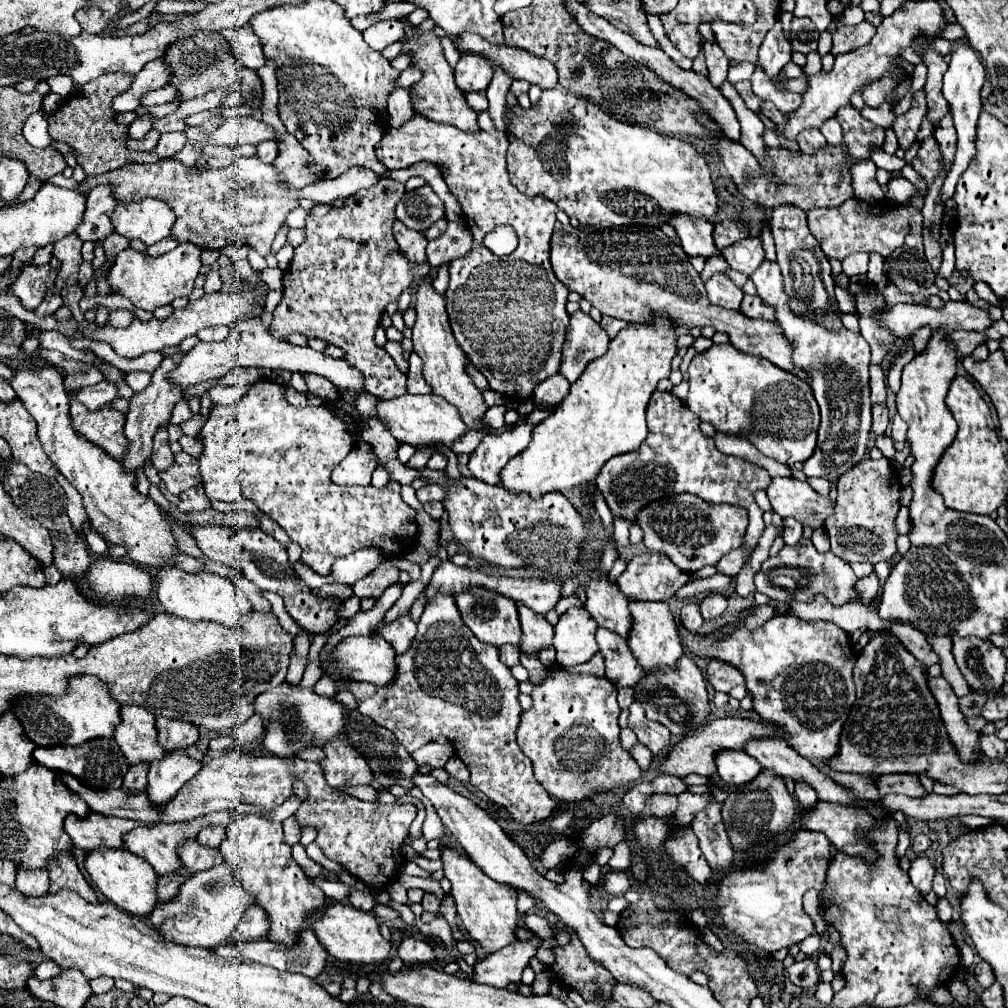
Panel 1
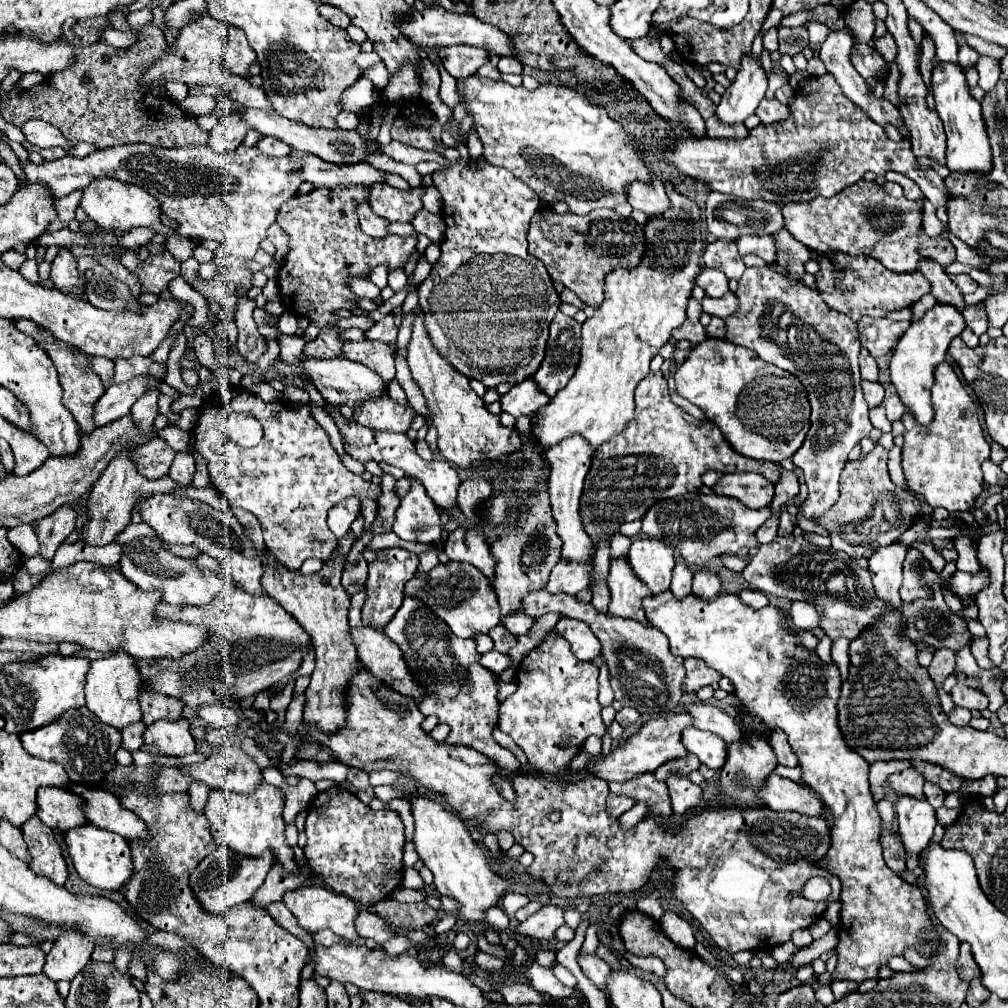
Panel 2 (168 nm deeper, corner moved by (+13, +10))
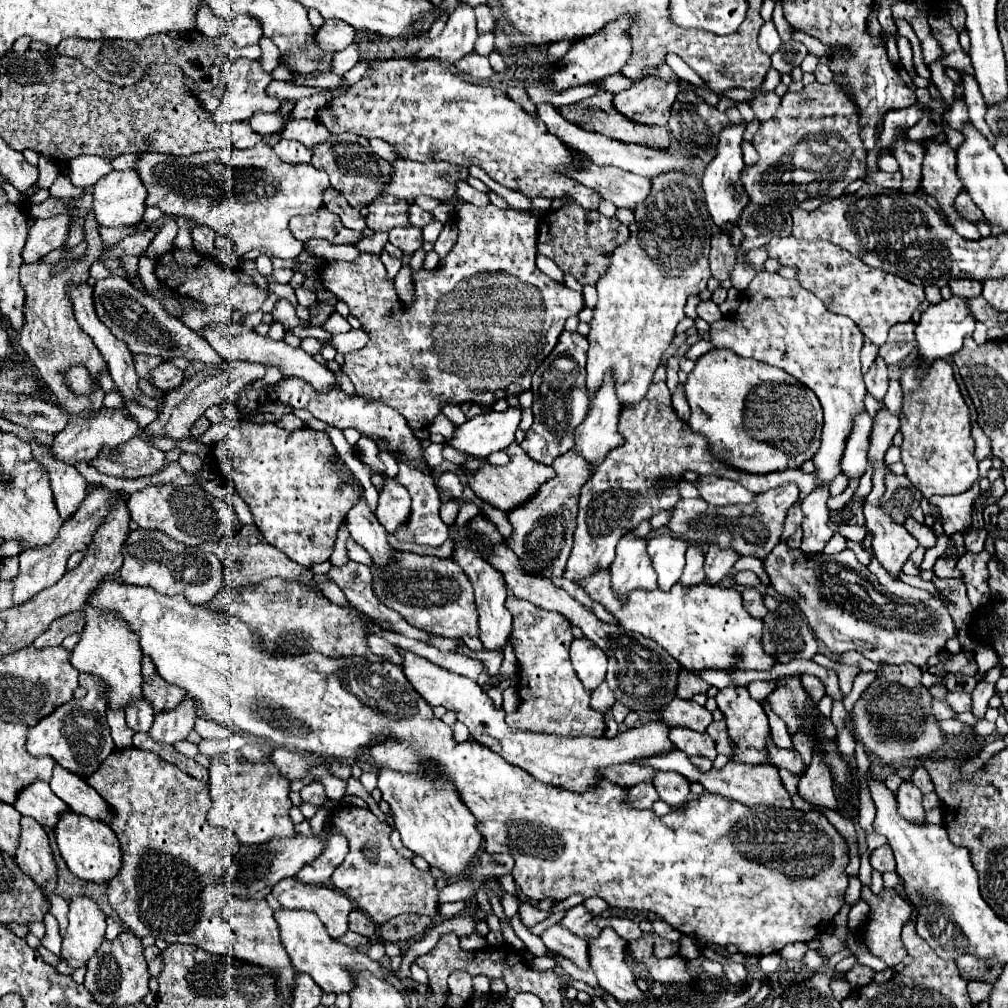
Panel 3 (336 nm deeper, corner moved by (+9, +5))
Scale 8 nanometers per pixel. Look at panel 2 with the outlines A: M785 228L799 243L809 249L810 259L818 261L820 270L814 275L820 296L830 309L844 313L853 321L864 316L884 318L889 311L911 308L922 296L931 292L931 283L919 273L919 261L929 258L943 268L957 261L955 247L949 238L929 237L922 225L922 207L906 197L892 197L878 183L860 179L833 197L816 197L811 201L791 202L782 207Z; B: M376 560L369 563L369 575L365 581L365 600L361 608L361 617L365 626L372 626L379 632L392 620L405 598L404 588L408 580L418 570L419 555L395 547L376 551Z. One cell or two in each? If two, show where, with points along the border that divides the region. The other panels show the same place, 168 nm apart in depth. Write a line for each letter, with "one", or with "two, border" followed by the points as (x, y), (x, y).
A: two, border (809, 250), (826, 252), (836, 249), (850, 254), (867, 254), (890, 271), (918, 272)
B: one

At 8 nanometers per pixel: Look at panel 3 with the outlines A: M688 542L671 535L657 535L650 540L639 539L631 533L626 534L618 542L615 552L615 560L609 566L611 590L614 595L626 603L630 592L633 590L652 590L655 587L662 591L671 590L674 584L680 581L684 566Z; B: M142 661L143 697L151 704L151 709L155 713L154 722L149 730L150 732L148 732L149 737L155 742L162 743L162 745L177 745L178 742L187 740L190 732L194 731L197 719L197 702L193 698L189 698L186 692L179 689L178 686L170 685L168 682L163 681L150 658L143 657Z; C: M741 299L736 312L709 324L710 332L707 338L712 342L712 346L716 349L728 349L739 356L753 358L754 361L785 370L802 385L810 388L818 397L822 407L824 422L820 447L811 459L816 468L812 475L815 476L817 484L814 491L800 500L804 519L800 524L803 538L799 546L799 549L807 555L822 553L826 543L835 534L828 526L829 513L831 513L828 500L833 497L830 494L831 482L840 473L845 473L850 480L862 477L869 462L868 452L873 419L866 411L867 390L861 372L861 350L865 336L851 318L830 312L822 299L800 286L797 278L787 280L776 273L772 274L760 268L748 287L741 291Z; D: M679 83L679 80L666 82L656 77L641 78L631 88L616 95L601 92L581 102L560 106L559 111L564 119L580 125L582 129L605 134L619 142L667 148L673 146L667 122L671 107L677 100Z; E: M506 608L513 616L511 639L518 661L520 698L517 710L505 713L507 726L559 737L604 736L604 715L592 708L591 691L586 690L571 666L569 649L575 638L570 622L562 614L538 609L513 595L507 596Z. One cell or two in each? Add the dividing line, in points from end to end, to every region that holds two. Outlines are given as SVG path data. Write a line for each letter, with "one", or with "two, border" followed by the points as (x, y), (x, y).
A: two, border (647, 540), (646, 552), (654, 570), (657, 586)
B: two, border (187, 697), (172, 709), (155, 713)
C: two, border (865, 412), (859, 413), (853, 419), (853, 429), (845, 443), (840, 463), (843, 472)
D: two, border (615, 95), (612, 99), (613, 104), (628, 117), (641, 123), (666, 125)
E: one

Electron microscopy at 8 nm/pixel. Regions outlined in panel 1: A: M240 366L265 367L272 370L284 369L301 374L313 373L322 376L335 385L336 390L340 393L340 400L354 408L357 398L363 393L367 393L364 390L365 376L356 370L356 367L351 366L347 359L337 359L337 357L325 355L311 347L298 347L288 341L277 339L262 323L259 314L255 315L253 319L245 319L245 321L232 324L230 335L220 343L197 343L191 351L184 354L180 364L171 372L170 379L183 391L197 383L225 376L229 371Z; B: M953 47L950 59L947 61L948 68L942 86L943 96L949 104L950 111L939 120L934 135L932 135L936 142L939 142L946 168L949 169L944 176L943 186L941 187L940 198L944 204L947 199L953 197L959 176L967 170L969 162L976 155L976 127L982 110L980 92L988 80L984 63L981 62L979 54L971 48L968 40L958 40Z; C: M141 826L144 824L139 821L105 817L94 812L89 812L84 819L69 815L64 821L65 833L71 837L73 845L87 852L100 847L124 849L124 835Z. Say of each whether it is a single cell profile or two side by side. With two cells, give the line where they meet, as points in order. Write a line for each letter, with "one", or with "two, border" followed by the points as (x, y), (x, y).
A: one
B: two, border (950, 109), (951, 121), (955, 129), (955, 154), (949, 168)
C: one

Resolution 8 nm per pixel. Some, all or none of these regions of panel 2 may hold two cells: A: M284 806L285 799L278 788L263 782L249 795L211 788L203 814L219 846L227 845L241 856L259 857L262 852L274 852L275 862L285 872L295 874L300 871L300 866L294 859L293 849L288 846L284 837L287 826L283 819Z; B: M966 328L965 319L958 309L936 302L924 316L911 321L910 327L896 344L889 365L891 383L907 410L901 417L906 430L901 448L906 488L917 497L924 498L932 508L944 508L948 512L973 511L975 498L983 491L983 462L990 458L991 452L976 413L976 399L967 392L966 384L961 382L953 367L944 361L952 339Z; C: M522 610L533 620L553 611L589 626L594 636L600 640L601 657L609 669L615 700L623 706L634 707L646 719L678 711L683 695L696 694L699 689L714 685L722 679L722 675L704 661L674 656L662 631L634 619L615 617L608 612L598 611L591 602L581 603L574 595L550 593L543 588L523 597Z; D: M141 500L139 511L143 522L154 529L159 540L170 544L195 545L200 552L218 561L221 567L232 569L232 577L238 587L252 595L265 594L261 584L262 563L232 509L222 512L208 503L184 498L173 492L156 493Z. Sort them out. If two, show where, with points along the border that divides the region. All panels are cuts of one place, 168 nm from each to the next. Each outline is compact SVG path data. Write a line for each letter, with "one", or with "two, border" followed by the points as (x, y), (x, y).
A: one
B: two, border (943, 361), (933, 371), (931, 420), (920, 423), (907, 410)
C: two, border (685, 659), (682, 662), (685, 675), (680, 685), (684, 694)
D: one

